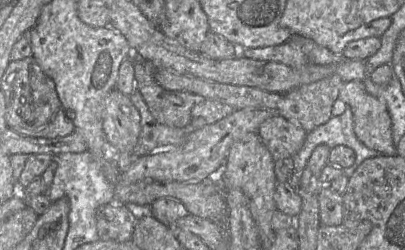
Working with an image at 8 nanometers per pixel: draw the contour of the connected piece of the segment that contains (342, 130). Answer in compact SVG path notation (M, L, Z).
M349 107L338 116L332 116L326 123L315 128L307 134L301 150L294 155L293 176L289 179L289 185L297 192L299 177L314 149L319 145L326 145L330 149L336 146L347 146L355 153L355 163L352 167L344 169L346 175L351 175L363 161L383 155L375 150L367 148L356 137L353 129L353 114Z

